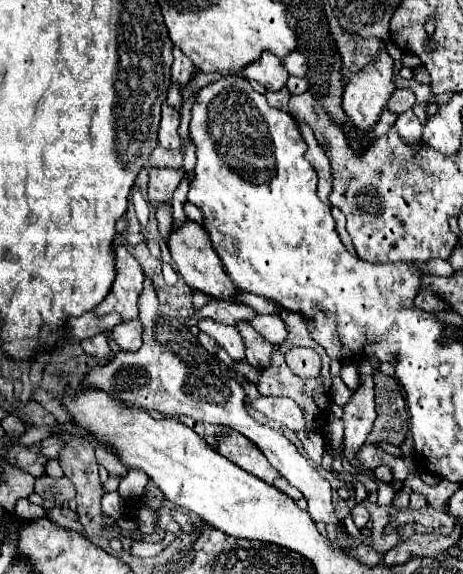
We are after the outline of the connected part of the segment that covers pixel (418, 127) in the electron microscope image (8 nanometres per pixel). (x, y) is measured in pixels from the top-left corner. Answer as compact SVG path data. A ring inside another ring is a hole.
M406 110L406 112L398 114L394 126L396 126L396 130L398 130L406 140L410 140L410 142L420 140L420 136L422 136L422 124L420 124L418 116L416 116L412 110Z

